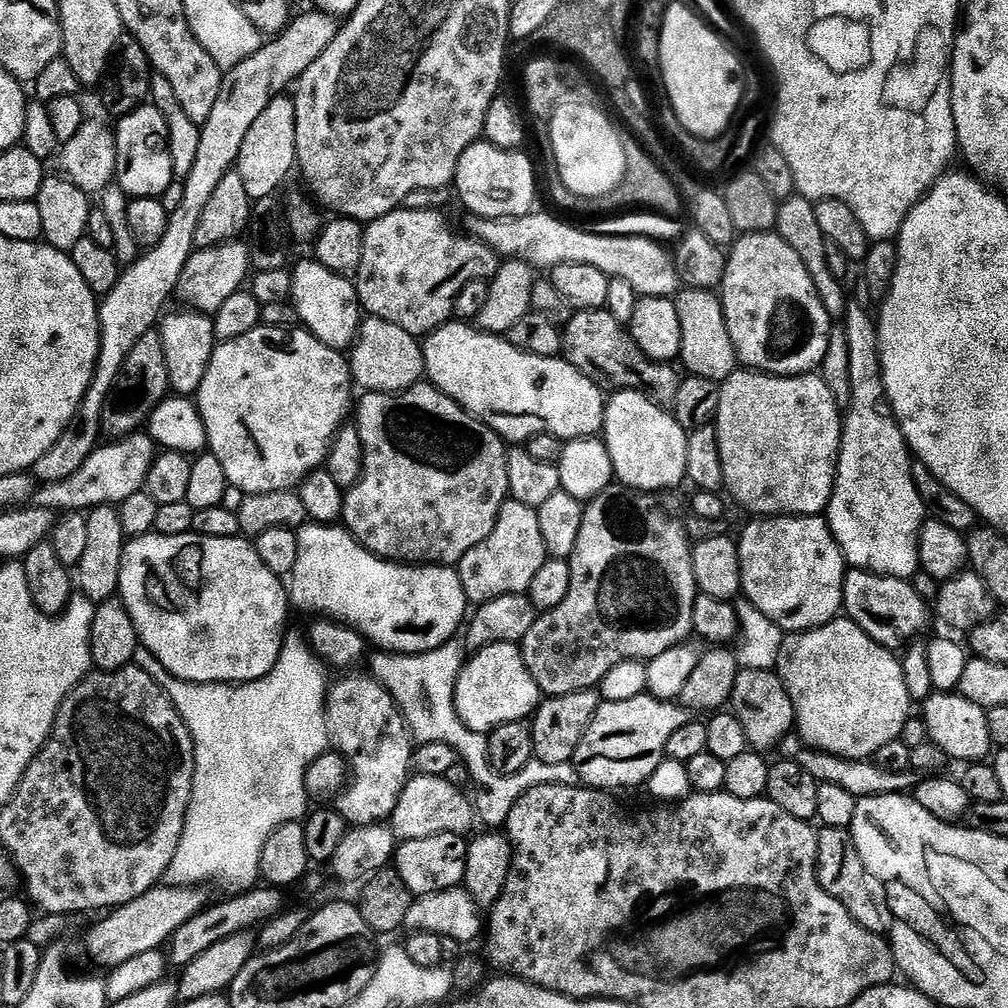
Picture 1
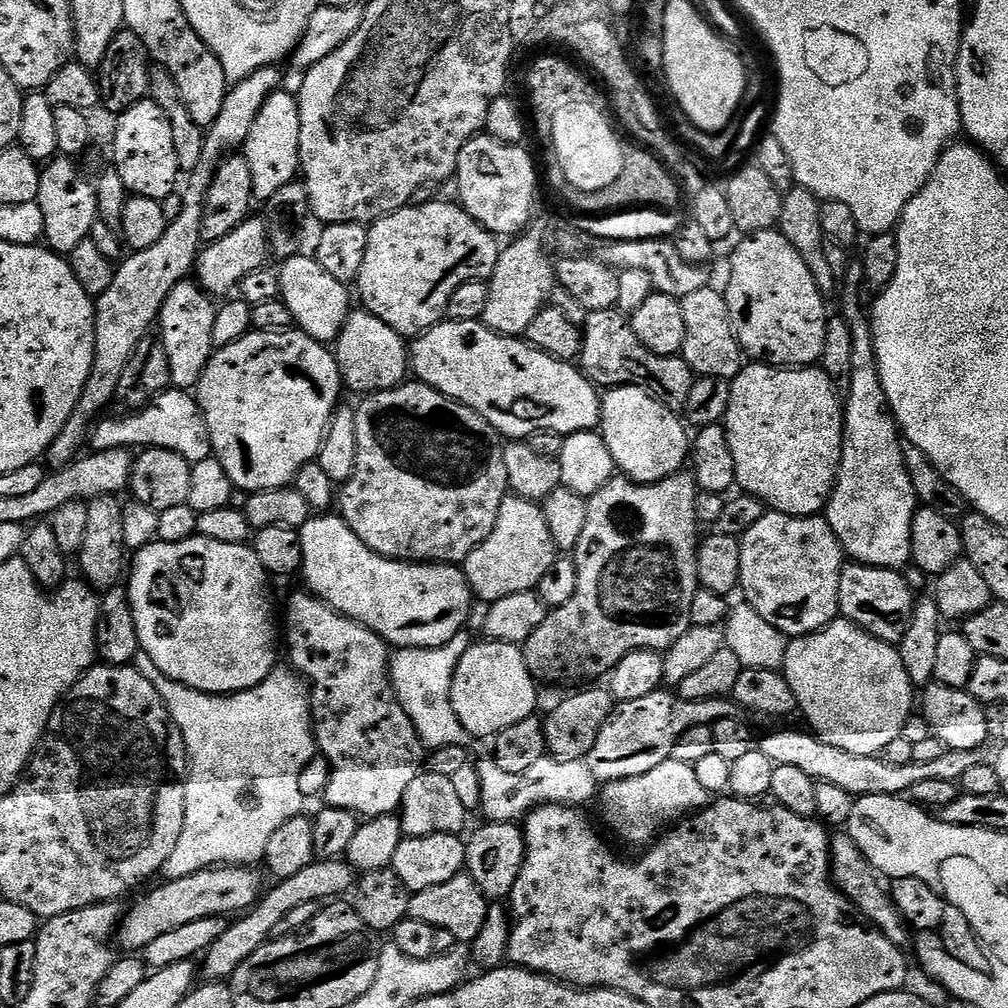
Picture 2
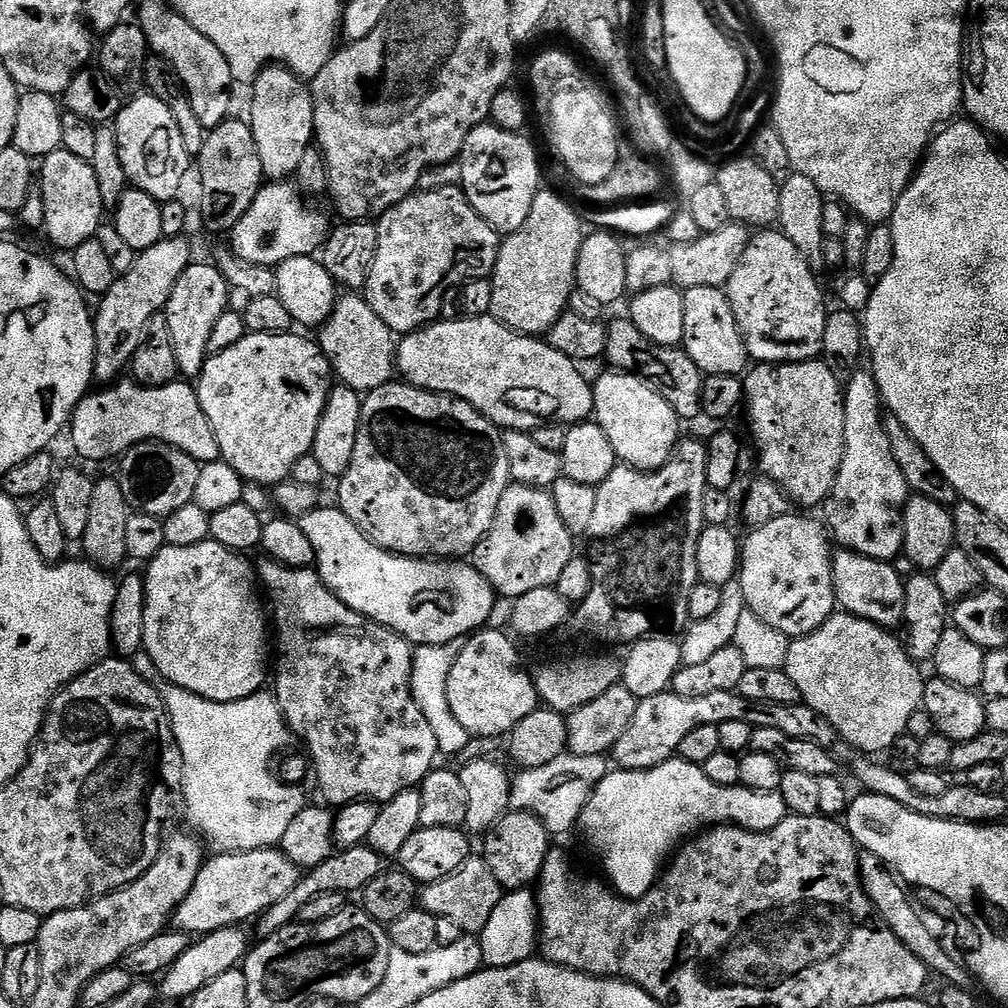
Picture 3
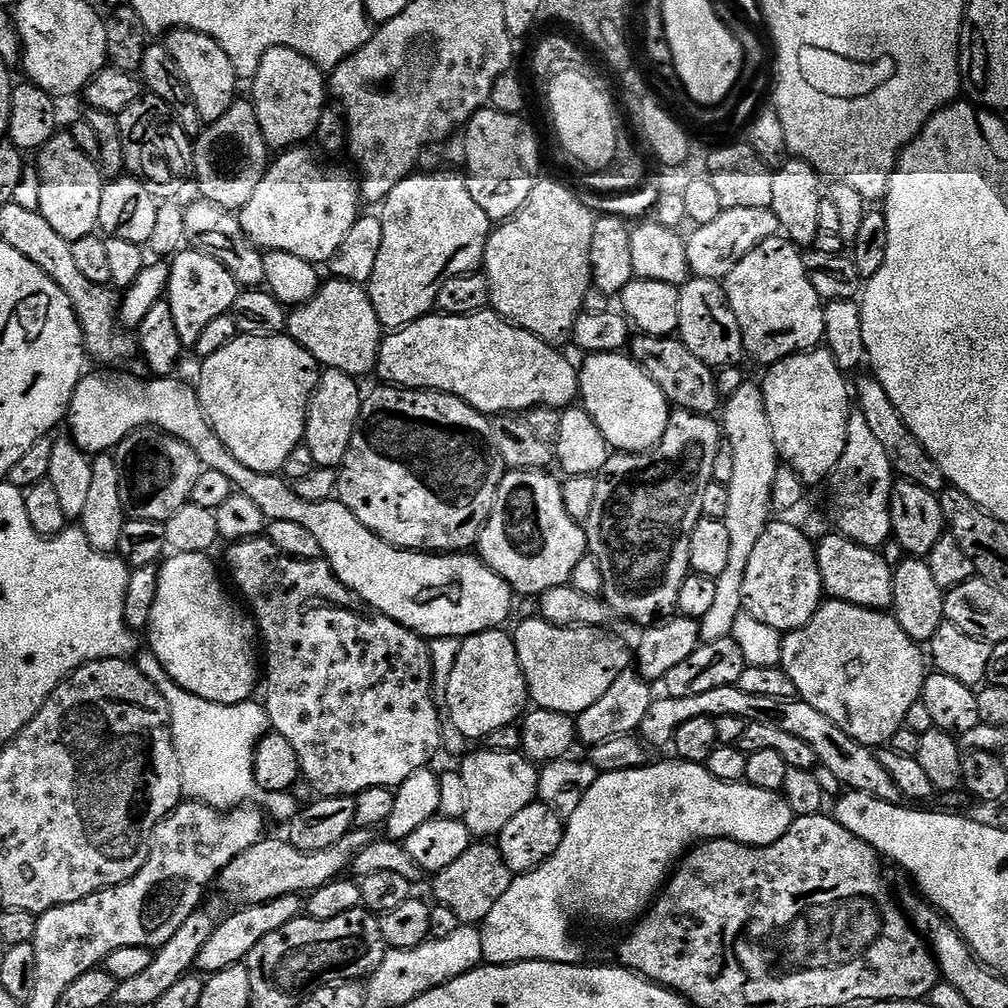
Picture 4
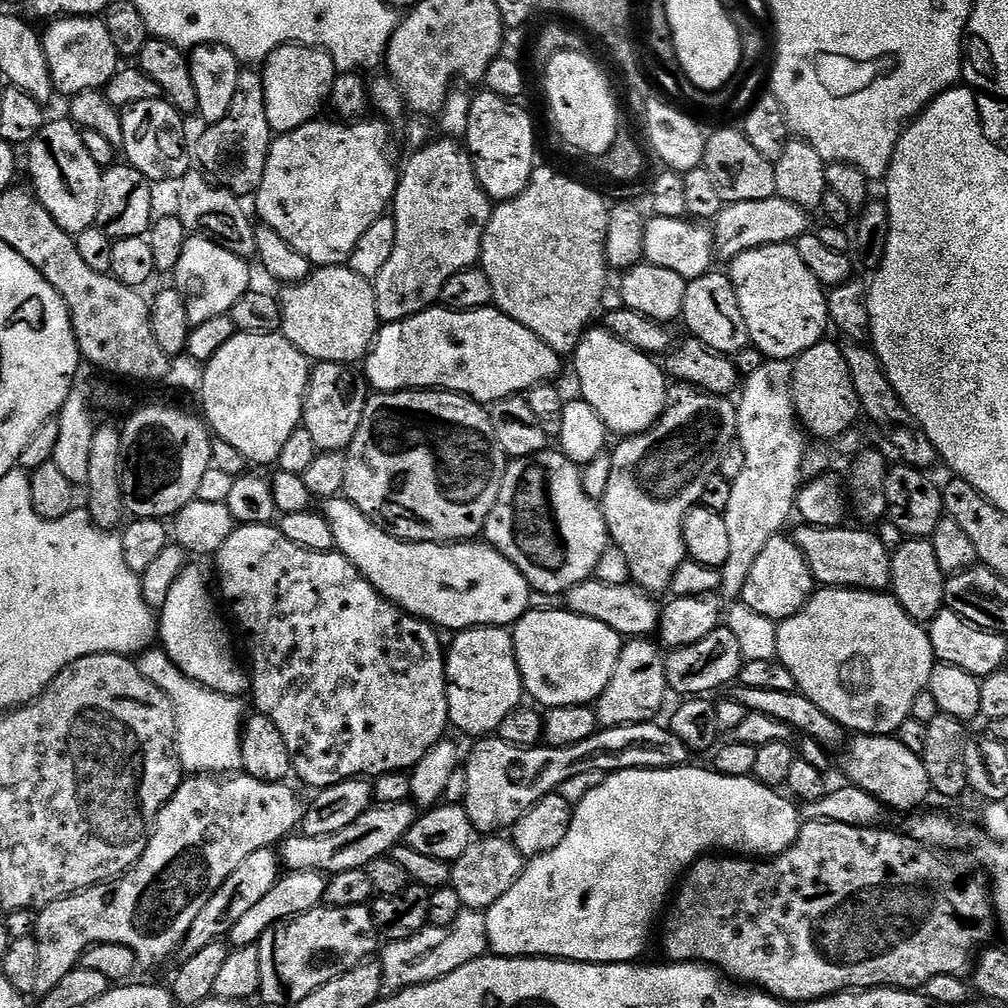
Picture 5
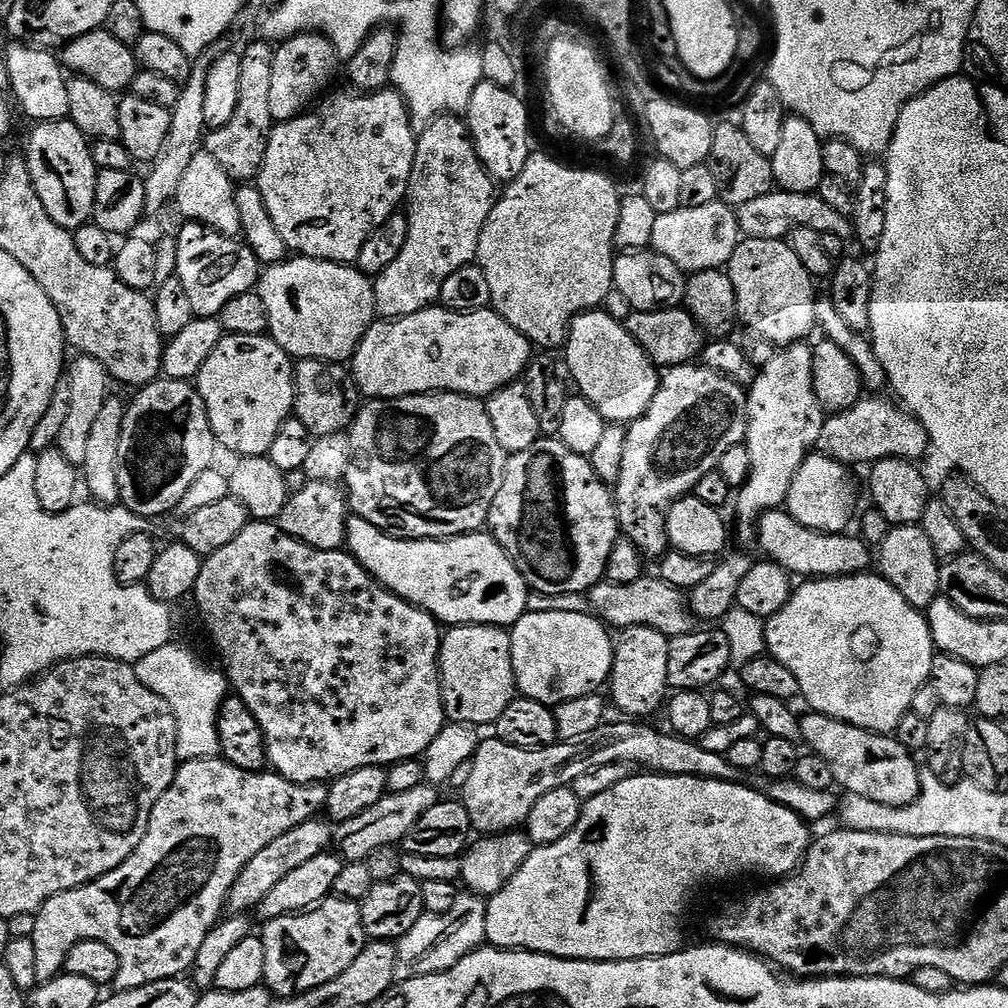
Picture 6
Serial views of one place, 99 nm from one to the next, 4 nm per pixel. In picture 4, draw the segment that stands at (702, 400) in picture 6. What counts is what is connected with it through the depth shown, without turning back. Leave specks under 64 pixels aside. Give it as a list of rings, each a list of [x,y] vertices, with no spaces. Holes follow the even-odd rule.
[[[685,408],[673,411],[666,434],[649,452],[616,452],[596,476],[598,491],[590,518],[583,521],[590,555],[598,558],[604,575],[602,599],[613,617],[633,620],[639,626],[651,626],[677,615],[678,590],[692,572],[690,534],[703,517],[702,494],[714,483],[714,458],[722,443],[722,424],[712,416],[703,416]]]

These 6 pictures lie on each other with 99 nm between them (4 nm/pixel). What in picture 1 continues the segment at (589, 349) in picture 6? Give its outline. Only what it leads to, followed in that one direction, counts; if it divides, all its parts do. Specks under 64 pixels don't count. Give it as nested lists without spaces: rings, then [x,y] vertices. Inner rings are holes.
[[[618,392],[605,403],[602,439],[610,450],[615,479],[625,489],[633,488],[636,492],[668,492],[680,483],[685,483],[688,433],[682,426],[678,426],[667,407],[654,403],[640,392]]]

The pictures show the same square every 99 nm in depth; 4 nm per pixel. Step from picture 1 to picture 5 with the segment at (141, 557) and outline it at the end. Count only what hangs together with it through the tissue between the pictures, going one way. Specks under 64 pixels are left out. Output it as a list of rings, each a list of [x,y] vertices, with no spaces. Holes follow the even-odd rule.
[[[195,566],[182,569],[174,586],[170,586],[166,602],[158,609],[158,640],[183,676],[188,676],[211,692],[240,698],[249,691],[249,673],[240,669],[236,652],[232,649],[232,636],[223,618],[216,613],[208,584]]]

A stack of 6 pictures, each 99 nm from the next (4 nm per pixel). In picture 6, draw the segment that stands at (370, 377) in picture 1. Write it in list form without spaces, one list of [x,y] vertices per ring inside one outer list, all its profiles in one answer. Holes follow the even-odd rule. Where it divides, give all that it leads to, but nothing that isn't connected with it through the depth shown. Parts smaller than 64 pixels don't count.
[[[296,254],[281,264],[267,265],[261,271],[258,291],[262,303],[266,305],[268,332],[272,341],[296,360],[329,360],[335,364],[351,361],[362,338],[377,319],[373,281],[363,276],[359,268],[347,264],[335,264],[329,260],[315,260]]]

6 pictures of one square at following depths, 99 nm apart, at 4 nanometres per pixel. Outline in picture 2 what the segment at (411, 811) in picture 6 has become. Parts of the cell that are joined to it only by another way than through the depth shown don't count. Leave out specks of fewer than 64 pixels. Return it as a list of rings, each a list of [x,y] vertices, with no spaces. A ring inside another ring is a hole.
[[[248,866],[204,868],[186,878],[164,880],[153,892],[145,894],[129,916],[127,913],[121,919],[118,929],[119,947],[121,944],[124,950],[143,950],[150,946],[150,942],[154,942],[154,938],[159,938],[169,930],[179,930],[189,922],[198,922],[198,918],[232,918],[247,913],[261,895],[260,876]]]

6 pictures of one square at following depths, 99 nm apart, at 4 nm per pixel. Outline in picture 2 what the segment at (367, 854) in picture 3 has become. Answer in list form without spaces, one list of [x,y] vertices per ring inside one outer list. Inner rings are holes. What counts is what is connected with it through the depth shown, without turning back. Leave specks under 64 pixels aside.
[[[315,859],[310,866],[306,866],[306,870],[293,874],[291,878],[273,883],[273,888],[269,892],[267,889],[247,914],[233,919],[229,923],[228,929],[222,934],[222,938],[218,942],[214,942],[214,946],[210,946],[204,953],[202,957],[203,979],[208,982],[227,981],[236,973],[238,966],[242,966],[242,962],[246,962],[246,958],[250,958],[250,954],[257,952],[263,944],[267,944],[276,936],[278,925],[281,924],[282,918],[286,918],[286,914],[292,913],[297,906],[306,906],[306,902],[320,904],[347,897],[344,895],[347,892],[349,895],[353,891],[357,879],[358,873],[347,859]]]

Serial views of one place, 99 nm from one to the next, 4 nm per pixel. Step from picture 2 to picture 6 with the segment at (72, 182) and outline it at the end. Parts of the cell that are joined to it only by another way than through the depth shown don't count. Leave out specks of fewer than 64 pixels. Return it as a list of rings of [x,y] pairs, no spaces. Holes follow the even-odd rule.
[[[69,119],[37,123],[33,128],[36,129],[28,136],[26,159],[34,190],[42,198],[42,206],[46,206],[46,214],[58,226],[69,230],[81,228],[91,221],[94,210],[98,169],[92,157],[92,144]]]

